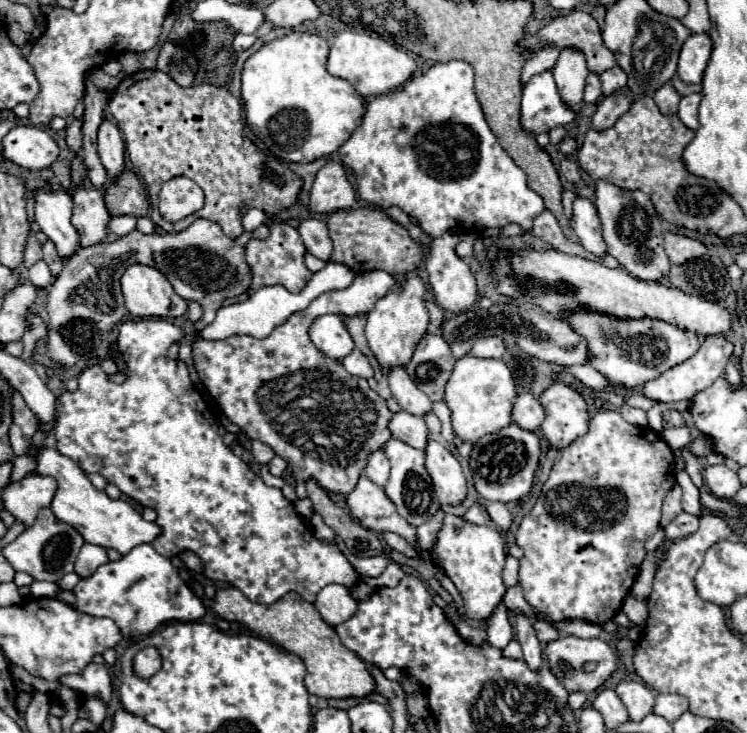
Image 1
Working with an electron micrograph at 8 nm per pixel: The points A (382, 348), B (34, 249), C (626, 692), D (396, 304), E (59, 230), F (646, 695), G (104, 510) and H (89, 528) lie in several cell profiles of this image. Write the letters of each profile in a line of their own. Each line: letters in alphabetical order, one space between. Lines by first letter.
A D
B
C F
E
G H

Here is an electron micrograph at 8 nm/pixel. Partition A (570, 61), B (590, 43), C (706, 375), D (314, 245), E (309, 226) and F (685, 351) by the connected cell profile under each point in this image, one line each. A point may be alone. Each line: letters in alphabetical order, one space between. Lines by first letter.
A
B
C
D E
F

